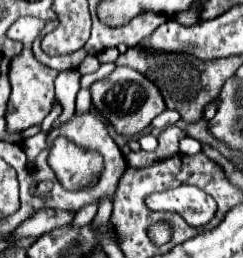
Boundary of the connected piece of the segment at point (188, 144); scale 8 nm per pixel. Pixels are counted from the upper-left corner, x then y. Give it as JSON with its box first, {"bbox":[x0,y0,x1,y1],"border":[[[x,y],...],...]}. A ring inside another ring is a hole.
{"bbox":[179,136,202,155],"border":[[[186,136],[179,142],[179,151],[181,154],[195,155],[202,151],[202,145],[198,140]]]}

